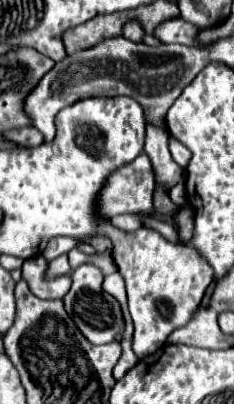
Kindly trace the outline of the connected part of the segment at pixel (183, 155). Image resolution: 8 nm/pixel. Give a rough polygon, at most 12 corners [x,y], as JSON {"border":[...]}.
{"border":[[170,133],[169,150],[172,159],[186,169],[192,153]]}

